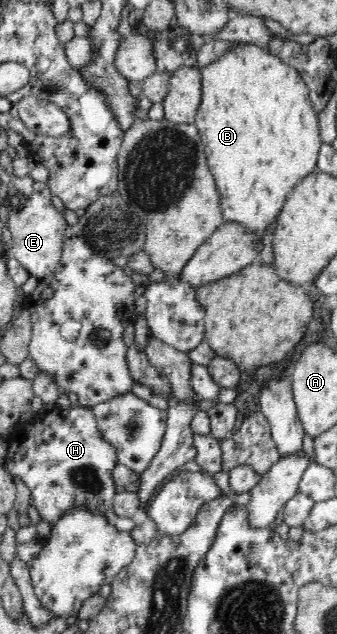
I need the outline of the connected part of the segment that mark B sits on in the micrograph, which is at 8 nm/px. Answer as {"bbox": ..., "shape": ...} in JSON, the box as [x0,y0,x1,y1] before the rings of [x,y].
{"bbox":[195,43,321,242],"shape":[[[232,43],[231,47],[224,52],[218,59],[211,64],[199,68],[201,71],[202,98],[199,110],[195,114],[195,126],[201,135],[203,144],[205,145],[205,154],[207,165],[210,166],[211,173],[214,174],[216,184],[219,190],[219,198],[222,203],[223,219],[225,221],[233,221],[243,225],[245,229],[249,229],[259,242],[266,230],[276,222],[276,215],[283,208],[283,203],[292,188],[304,178],[304,175],[311,174],[316,170],[318,161],[318,152],[321,146],[321,134],[319,133],[318,112],[313,108],[309,87],[303,80],[302,74],[295,67],[286,66],[282,58],[271,54],[267,48],[267,44],[257,43]]]}

